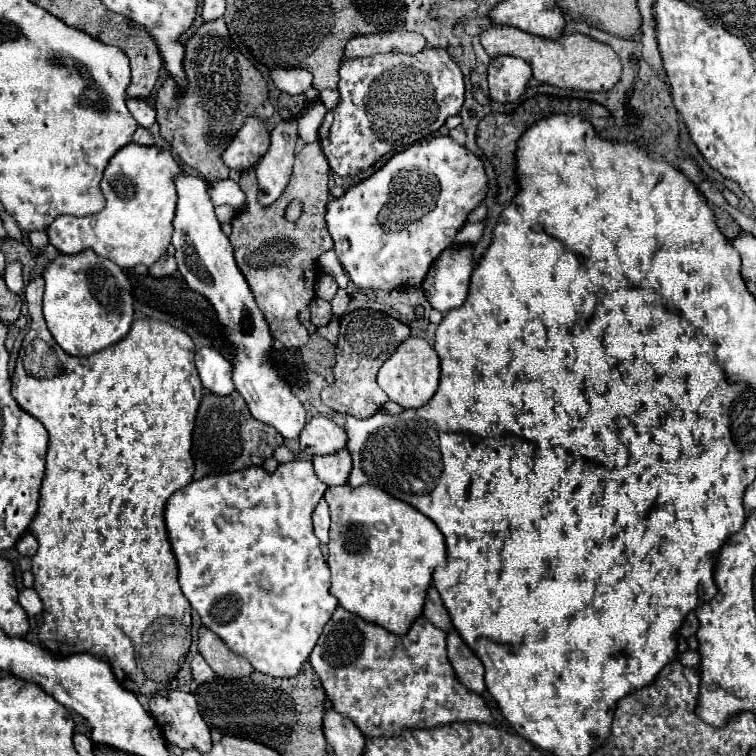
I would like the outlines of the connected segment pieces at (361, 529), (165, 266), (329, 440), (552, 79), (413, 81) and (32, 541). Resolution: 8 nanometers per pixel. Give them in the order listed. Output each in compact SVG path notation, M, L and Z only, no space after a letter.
M332 486L324 494L330 506L330 542L328 542L328 566L330 566L330 594L336 596L342 608L360 616L366 622L382 626L384 630L404 636L414 620L422 616L426 592L432 584L432 572L438 566L446 566L446 542L444 534L432 520L416 512L416 508L388 496L384 490L374 486L352 488Z
M162 256L154 266L150 266L150 276L162 278L162 276L172 276L176 272L176 260L174 256Z
M324 416L312 418L300 434L300 448L306 456L334 454L346 448L346 442L348 442L346 430Z
M490 24L482 34L480 42L490 56L520 56L532 66L532 76L540 82L558 86L558 88L576 88L588 92L606 92L610 90L622 74L620 56L606 44L584 36L584 34L562 34L556 40L540 38L510 26Z
M424 48L418 54L374 54L366 58L344 60L340 66L338 92L340 102L326 114L318 138L330 168L338 176L354 176L362 170L368 170L382 156L406 150L416 140L422 140L444 126L448 116L458 114L464 102L464 78L462 70L444 48Z
M25 533L24 536L18 540L15 547L21 555L32 557L38 549L38 542L32 534Z

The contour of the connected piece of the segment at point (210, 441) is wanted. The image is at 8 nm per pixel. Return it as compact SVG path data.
M204 390L192 434L192 458L196 464L194 480L200 480L208 474L226 474L250 466L262 466L262 462L270 458L282 444L284 438L272 426L258 422L236 390L228 396L218 396Z

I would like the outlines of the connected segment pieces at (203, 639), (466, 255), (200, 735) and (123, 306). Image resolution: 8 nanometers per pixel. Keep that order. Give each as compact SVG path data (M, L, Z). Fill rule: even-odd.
M204 626L200 628L198 650L204 656L204 660L210 664L210 668L216 672L216 676L220 678L234 680L234 678L248 676L252 672L252 666L248 660L234 654L212 630Z
M450 246L446 248L428 270L422 290L426 294L426 300L432 308L446 314L448 310L462 306L468 296L468 284L470 274L474 270L472 260L472 248L462 246Z
M176 690L166 696L152 696L150 714L170 744L184 750L194 748L200 754L206 754L212 748L210 728L202 720L192 694Z
M80 252L80 256L60 254L54 262L46 266L44 280L44 318L54 340L60 344L60 348L64 348L64 352L72 356L88 356L120 342L130 332L134 318L134 298L130 296L132 286L122 268L118 264L112 264L112 260L104 260L94 252Z

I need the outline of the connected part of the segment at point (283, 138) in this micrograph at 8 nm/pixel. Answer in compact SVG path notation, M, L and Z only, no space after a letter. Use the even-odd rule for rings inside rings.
M280 122L270 134L270 148L266 156L256 164L258 178L258 202L262 206L274 204L292 176L294 144L296 144L296 122Z

